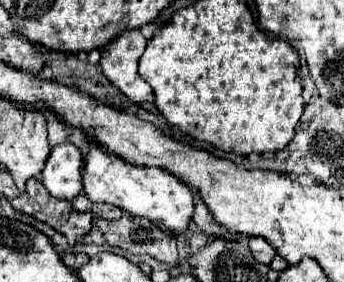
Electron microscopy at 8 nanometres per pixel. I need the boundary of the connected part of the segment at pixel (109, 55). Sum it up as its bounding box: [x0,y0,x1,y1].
[101,30,153,102]

